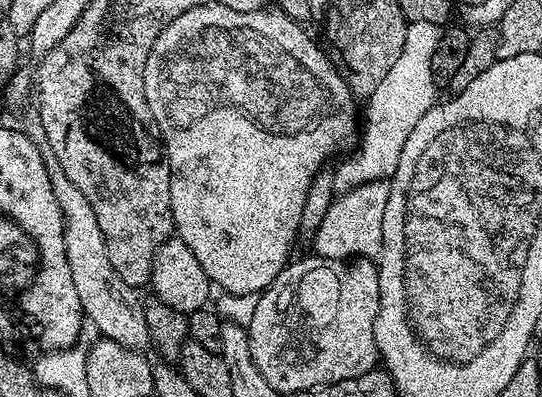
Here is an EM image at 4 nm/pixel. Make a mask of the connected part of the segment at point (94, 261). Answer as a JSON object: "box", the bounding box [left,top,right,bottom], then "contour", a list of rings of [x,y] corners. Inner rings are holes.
{"box":[44,155,149,350],"contour":[[[45,155],[44,165],[50,174],[50,182],[54,190],[54,198],[58,198],[58,206],[64,215],[64,241],[66,242],[66,258],[70,262],[70,274],[74,277],[74,290],[78,290],[78,302],[82,306],[89,325],[100,331],[99,335],[107,340],[118,342],[127,348],[144,350],[149,347],[148,331],[143,307],[131,300],[130,290],[122,278],[110,266],[110,254],[106,254],[106,242],[102,238],[102,230],[98,230],[98,218],[94,218],[94,210],[82,190],[66,178],[62,166],[52,155]]]}

